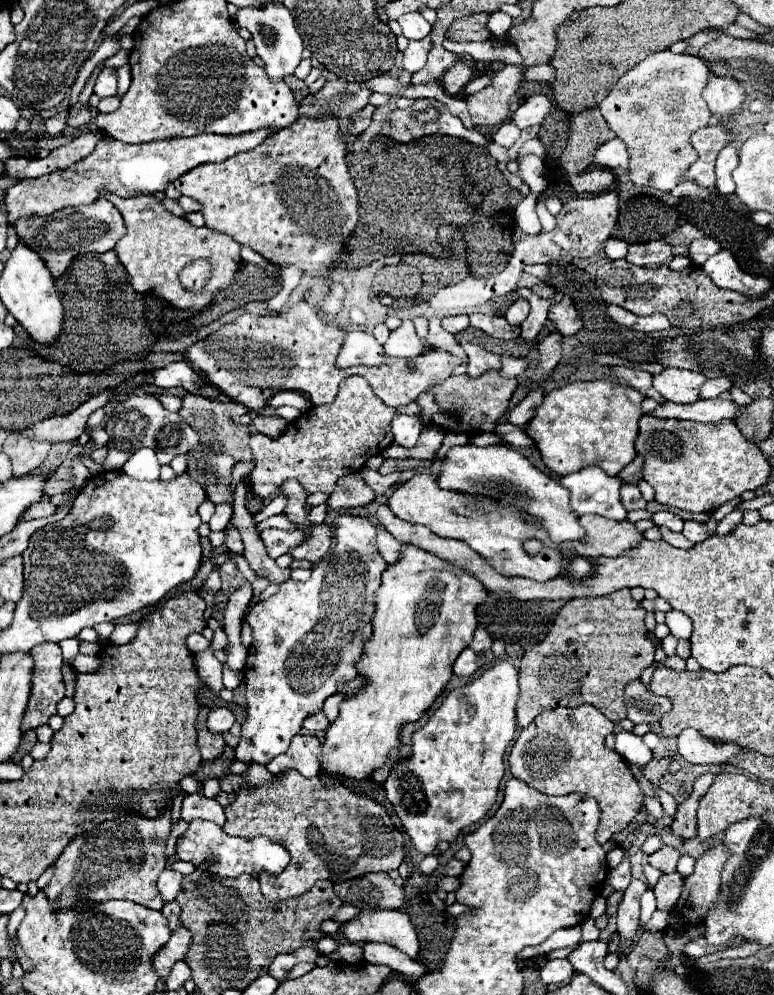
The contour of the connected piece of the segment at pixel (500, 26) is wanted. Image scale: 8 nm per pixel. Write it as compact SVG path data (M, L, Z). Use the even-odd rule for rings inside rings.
M494 12L494 14L490 14L488 28L490 28L490 32L492 32L496 38L502 38L502 36L510 30L512 20L514 20L514 18L512 18L510 14L506 14L506 12Z

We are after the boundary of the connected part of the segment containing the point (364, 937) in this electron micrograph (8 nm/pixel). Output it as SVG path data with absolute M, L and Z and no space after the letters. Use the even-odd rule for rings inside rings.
M362 910L358 918L344 924L342 932L352 942L386 942L410 958L418 958L416 928L402 910Z

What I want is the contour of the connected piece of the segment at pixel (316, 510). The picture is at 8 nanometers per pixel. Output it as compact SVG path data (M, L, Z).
M325 504L312 508L307 517L309 524L316 525L323 523L326 518L327 512L328 511Z

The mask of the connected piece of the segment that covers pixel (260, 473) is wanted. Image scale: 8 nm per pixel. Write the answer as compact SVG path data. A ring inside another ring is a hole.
M360 374L348 376L342 380L334 402L312 406L298 420L290 422L278 438L268 438L264 434L254 434L250 438L254 454L254 470L250 472L252 496L270 498L290 478L296 478L308 494L332 494L340 476L360 472L370 456L392 444L390 422L396 413L416 416L418 404L414 401L399 408L388 408Z

